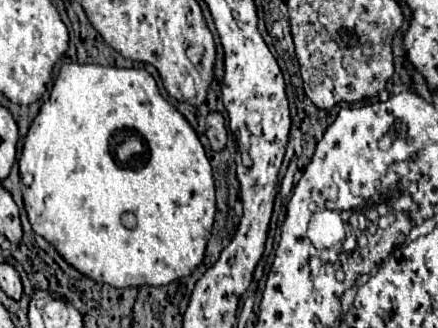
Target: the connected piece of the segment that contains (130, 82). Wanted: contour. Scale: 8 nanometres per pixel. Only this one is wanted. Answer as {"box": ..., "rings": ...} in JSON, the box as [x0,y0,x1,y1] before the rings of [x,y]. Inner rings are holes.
{"box":[19,62,217,287],"rings":[[[78,62],[65,63],[65,65],[61,67],[61,71],[59,71],[55,83],[53,83],[53,89],[51,89],[51,93],[49,93],[49,99],[41,105],[37,117],[33,119],[33,123],[31,123],[31,127],[29,127],[29,131],[27,131],[27,137],[25,137],[25,143],[23,143],[23,149],[21,149],[21,157],[19,157],[19,175],[21,175],[21,183],[25,185],[25,189],[23,189],[23,203],[25,203],[25,211],[27,211],[27,217],[29,217],[29,223],[31,223],[31,227],[33,227],[33,231],[35,231],[37,235],[41,235],[45,241],[49,241],[49,243],[61,253],[61,257],[63,257],[69,265],[73,265],[79,273],[87,275],[87,277],[93,279],[93,281],[107,283],[107,285],[111,285],[111,287],[139,287],[139,285],[153,285],[153,287],[159,287],[159,285],[167,285],[169,281],[175,281],[175,279],[179,279],[179,277],[191,275],[193,269],[203,261],[205,245],[207,245],[207,239],[211,237],[213,219],[215,219],[215,211],[217,211],[217,207],[215,207],[215,187],[213,187],[211,165],[209,165],[209,159],[207,159],[207,155],[205,155],[205,149],[203,149],[203,145],[201,145],[201,141],[199,141],[195,129],[187,123],[187,119],[185,119],[173,105],[169,105],[169,103],[161,97],[161,93],[157,91],[155,79],[145,71],[145,68],[103,67],[98,64],[83,65]],[[125,213],[135,215],[135,225],[133,225],[133,227],[125,227],[125,225],[123,225],[121,217],[123,217]]]}

